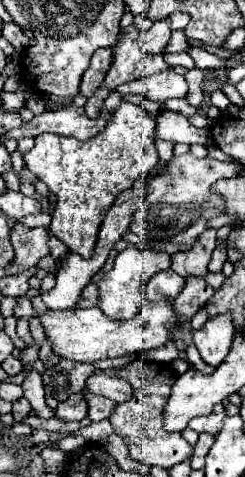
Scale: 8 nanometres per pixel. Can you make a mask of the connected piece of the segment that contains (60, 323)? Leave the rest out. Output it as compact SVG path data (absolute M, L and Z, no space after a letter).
M161 298L159 302L145 300L141 310L131 320L113 320L101 308L95 306L85 310L81 308L59 310L59 312L47 310L41 316L41 324L45 328L47 338L53 342L53 352L75 362L113 360L121 356L135 356L139 352L149 352L171 342L175 334L181 330L171 298Z

